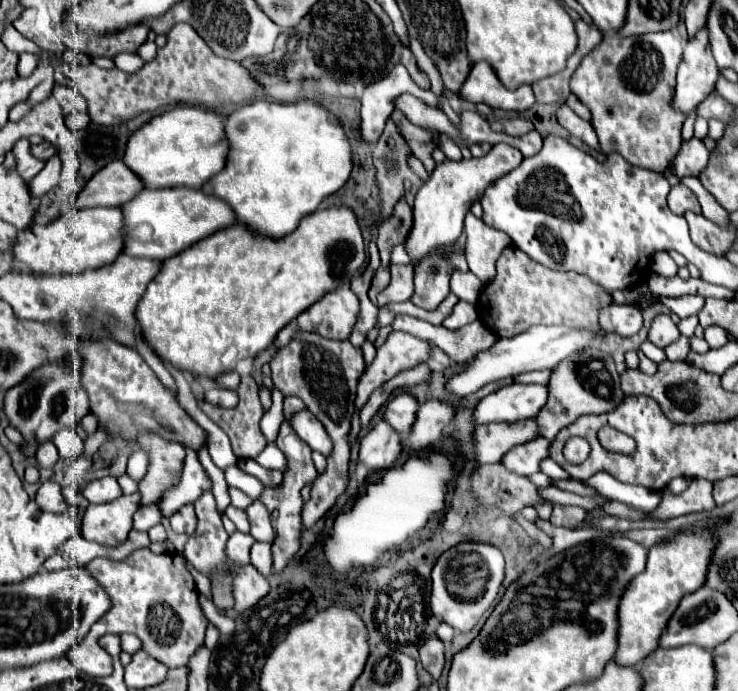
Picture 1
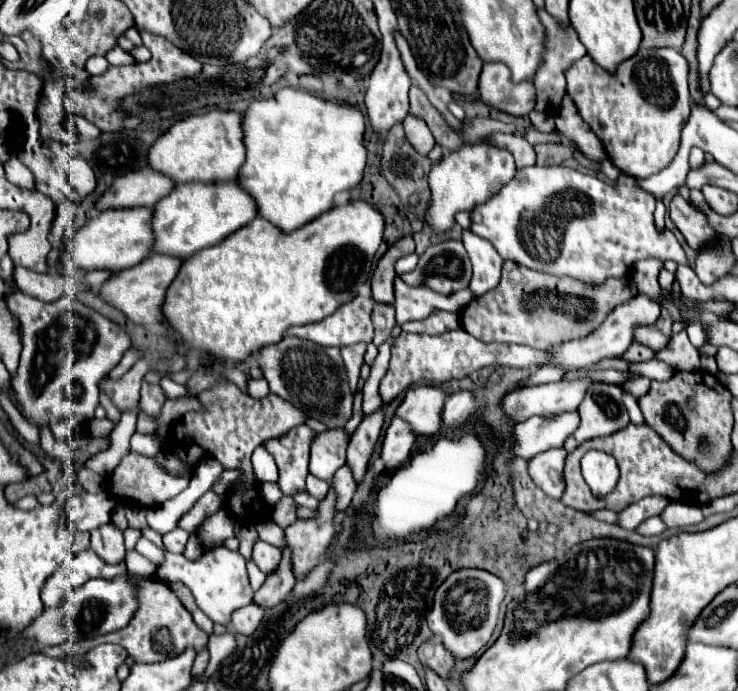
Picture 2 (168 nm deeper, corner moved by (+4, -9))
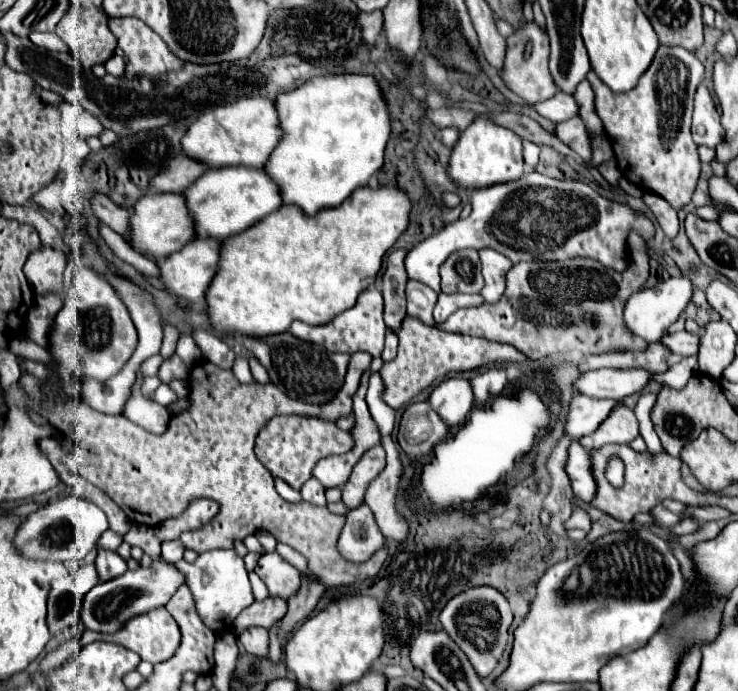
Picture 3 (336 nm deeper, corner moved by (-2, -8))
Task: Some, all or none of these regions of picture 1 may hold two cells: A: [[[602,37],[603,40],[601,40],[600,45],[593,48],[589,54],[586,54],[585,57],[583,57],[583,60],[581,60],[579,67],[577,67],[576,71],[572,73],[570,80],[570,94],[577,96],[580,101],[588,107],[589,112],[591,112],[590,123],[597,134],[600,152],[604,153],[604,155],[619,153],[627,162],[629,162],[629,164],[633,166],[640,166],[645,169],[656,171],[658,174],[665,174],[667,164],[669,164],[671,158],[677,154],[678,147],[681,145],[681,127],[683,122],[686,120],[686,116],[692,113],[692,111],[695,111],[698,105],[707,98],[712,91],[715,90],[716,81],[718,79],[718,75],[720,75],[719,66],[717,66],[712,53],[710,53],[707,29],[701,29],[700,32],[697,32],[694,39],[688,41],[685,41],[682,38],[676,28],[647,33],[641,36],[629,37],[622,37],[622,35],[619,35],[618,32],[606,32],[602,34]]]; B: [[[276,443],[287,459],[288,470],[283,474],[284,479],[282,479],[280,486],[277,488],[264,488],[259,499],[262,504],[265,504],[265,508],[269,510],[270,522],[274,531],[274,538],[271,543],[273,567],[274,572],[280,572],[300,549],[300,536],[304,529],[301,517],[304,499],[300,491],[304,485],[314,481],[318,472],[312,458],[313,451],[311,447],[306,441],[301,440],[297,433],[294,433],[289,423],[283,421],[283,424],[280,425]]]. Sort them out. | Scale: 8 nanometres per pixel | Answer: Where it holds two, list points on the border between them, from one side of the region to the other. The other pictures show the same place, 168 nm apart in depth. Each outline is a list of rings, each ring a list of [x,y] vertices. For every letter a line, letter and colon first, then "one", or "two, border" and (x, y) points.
A: two, border (685, 41), (669, 104), (685, 116)
B: one

